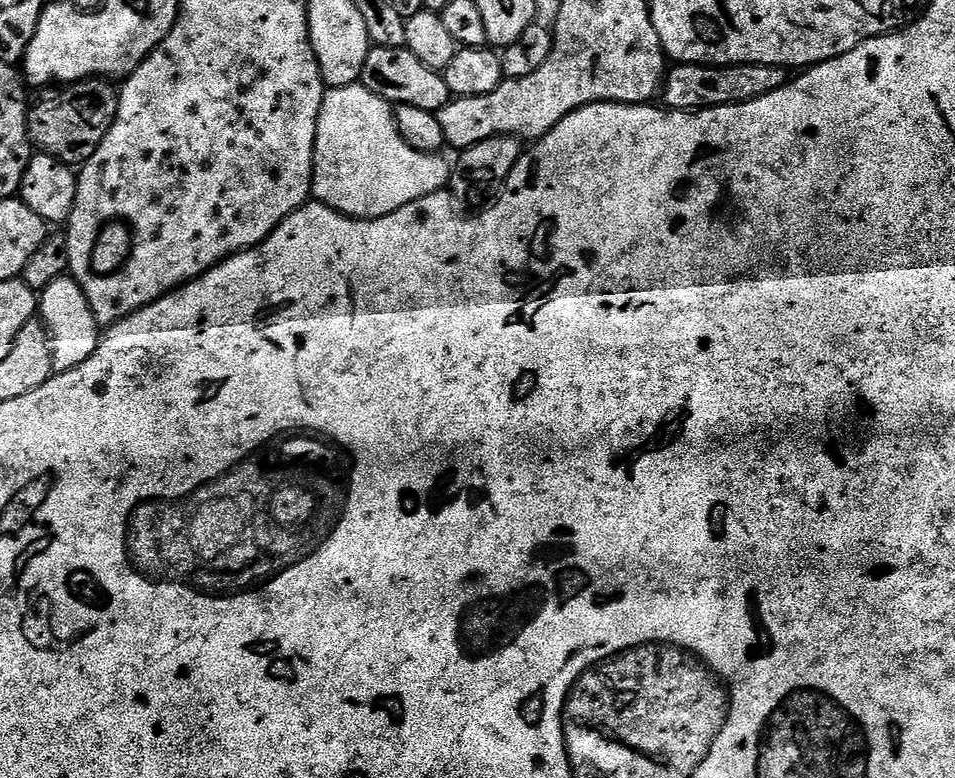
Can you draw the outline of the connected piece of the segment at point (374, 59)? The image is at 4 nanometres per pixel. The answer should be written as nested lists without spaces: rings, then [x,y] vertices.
[[[398,46],[369,47],[360,80],[365,88],[371,89],[393,106],[407,102],[422,106],[422,110],[436,113],[453,99],[452,90],[447,85],[443,71],[431,68],[426,62],[422,62],[422,58],[418,58],[418,54],[414,54],[407,46],[403,48]]]

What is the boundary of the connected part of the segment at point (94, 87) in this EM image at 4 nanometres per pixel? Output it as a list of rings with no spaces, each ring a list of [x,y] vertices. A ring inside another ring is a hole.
[[[104,78],[78,80],[63,86],[44,86],[29,103],[28,130],[41,153],[57,156],[63,164],[83,165],[106,138],[118,114],[120,93],[115,83]]]

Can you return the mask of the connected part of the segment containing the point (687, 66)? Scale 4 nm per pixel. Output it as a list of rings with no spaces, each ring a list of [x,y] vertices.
[[[676,62],[667,69],[662,97],[664,96],[663,103],[673,110],[699,110],[719,104],[738,104],[743,100],[753,100],[774,88],[782,87],[789,79],[789,69],[781,68],[778,64],[721,66],[711,62]]]

